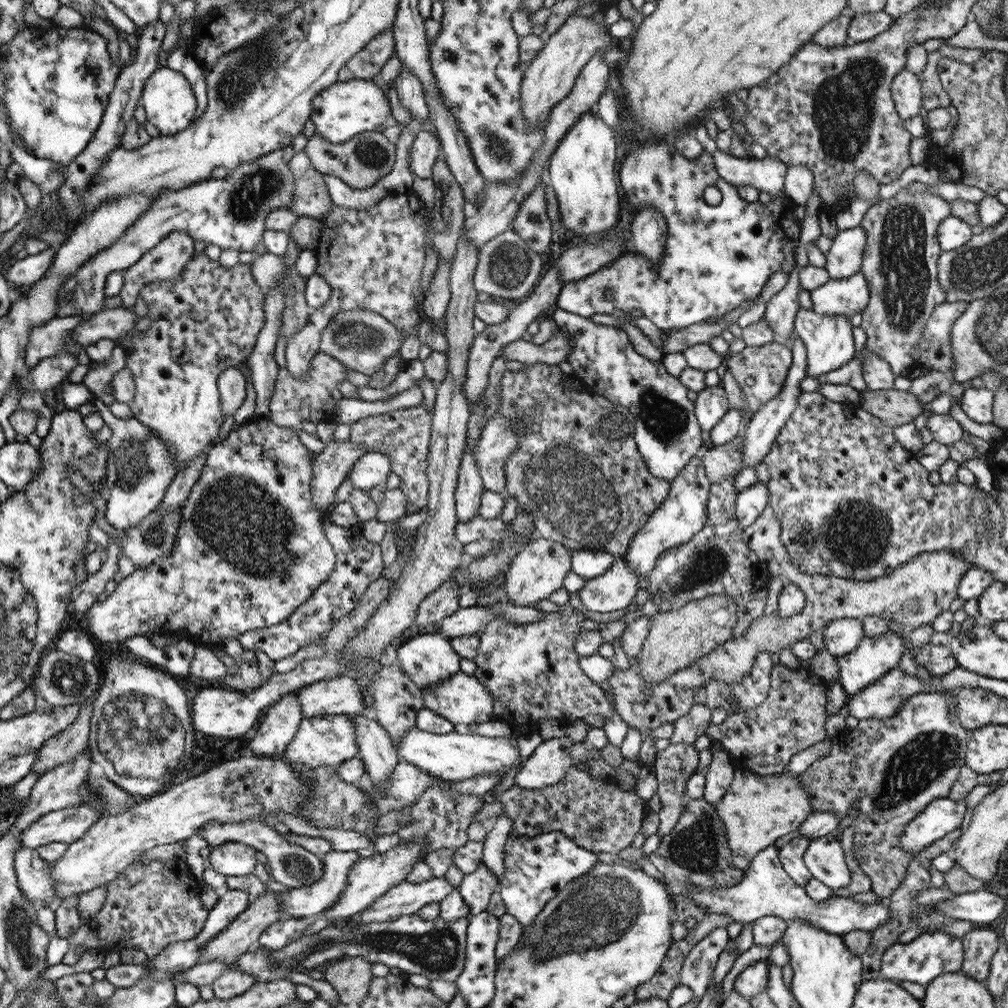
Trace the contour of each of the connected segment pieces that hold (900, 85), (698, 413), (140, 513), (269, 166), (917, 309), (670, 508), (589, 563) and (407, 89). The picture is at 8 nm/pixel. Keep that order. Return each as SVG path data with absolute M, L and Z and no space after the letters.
M908 67L898 71L892 79L890 92L902 122L920 114L920 107L923 106L921 84L919 77Z
M722 386L706 387L705 390L698 393L698 398L693 404L696 421L706 435L731 410L730 402Z
M98 398L93 399L89 404L97 407L105 426L111 431L111 438L107 441L107 448L110 451L106 464L106 484L110 496L106 498L106 521L115 529L135 526L161 505L168 486L177 476L177 462L173 454L168 451L169 444L145 423L139 422L133 416L118 418Z
M282 149L274 150L266 156L260 156L252 162L240 162L238 168L228 171L226 178L208 178L202 182L196 182L193 186L186 186L183 190L162 194L160 198L130 225L126 233L122 233L108 249L100 249L94 257L88 259L80 269L72 273L72 277L66 277L60 283L60 289L56 293L56 317L72 316L75 312L84 315L94 315L104 308L104 284L106 277L112 272L124 271L136 264L138 260L150 249L153 249L166 235L174 231L184 231L194 237L194 240L204 240L205 244L216 244L222 250L234 249L254 252L258 241L262 241L266 230L266 217L270 211L292 208L294 194L297 187L297 179L290 170L288 161L283 160Z
M904 188L890 200L871 206L859 225L867 234L860 273L866 277L870 287L870 300L861 312L860 326L867 336L866 349L886 360L895 376L904 376L906 369L920 367L922 329L930 320L934 307L946 302L946 289L942 289L938 281L938 258L943 250L938 245L936 230L938 224L950 215L950 204L940 196L930 192L912 194Z
M700 454L694 456L679 471L672 481L670 490L662 504L650 515L645 526L632 538L626 554L622 556L628 562L630 570L641 578L647 576L656 566L658 559L668 550L683 546L697 534L708 519L708 499L712 483L706 477Z
M580 549L571 553L571 570L587 581L604 574L615 560L610 552Z
M404 68L394 82L402 106L406 110L410 110L422 122L430 119L430 109L425 101L420 80L412 72Z

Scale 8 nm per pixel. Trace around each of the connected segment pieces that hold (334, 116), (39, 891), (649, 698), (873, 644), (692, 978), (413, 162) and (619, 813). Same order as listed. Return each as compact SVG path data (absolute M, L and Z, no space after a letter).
M356 78L346 82L338 81L322 89L314 97L313 102L314 112L311 119L316 127L315 134L332 144L342 144L361 132L374 131L378 125L386 126L392 122L388 94L375 83L375 80Z
M20 847L16 851L14 869L18 887L33 904L41 900L48 908L58 903L50 874L51 865L38 854L37 849Z
M770 504L764 507L760 516L743 531L746 546L766 563L774 577L784 574L796 584L806 595L807 602L800 614L782 618L777 615L764 614L754 620L742 638L729 639L714 648L710 654L698 658L692 666L676 672L668 680L658 685L650 685L639 676L638 657L630 660L626 671L615 669L613 678L604 690L610 690L615 700L615 709L628 726L642 730L652 730L662 724L673 723L696 704L694 693L698 687L706 685L709 680L722 680L724 683L739 682L751 672L754 659L760 651L772 654L782 649L791 648L792 643L806 639L815 630L826 627L830 621L838 618L863 619L866 616L880 616L884 620L894 620L897 624L918 628L931 622L945 610L950 608L952 600L958 598L958 584L962 576L971 570L970 561L966 561L956 550L942 549L931 553L922 553L916 558L898 566L890 574L884 574L870 582L844 580L823 574L808 575L790 561L790 555L781 542L781 525Z
M891 630L874 638L864 638L860 641L860 645L856 647L856 650L850 654L837 657L839 678L837 681L842 684L844 691L846 691L846 703L852 695L862 691L864 687L879 680L882 676L885 676L890 670L898 668L898 662L900 657L905 652L904 639Z
M726 927L710 932L683 960L679 972L680 983L694 990L694 999L702 998L707 990L720 954L729 944Z
M418 130L410 150L409 168L420 178L432 178L434 163L440 154L440 139L432 132Z
M583 766L570 767L564 778L552 786L541 789L523 789L515 784L509 790L494 796L494 800L503 804L502 814L512 820L509 835L532 838L540 834L560 831L576 842L576 845L594 854L599 852L618 854L624 848L632 846L633 838L638 834L647 813L644 799L636 793L635 789L624 790L619 786L618 779L596 779Z

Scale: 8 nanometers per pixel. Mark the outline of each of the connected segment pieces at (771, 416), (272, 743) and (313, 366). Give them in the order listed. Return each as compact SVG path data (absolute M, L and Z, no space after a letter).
M794 335L790 340L789 347L792 351L792 366L790 366L788 376L786 376L783 392L775 396L775 398L762 407L758 413L753 414L749 424L747 424L747 428L743 430L743 434L739 434L739 444L741 445L739 447L742 448L741 456L743 457L744 468L751 467L755 469L759 463L763 462L772 444L775 443L778 434L780 434L781 429L784 427L784 424L790 419L792 412L797 406L797 396L802 392L800 389L800 381L806 378L806 346L804 346L802 338L798 338L797 335Z
M296 690L284 694L264 711L258 721L258 730L249 744L252 757L282 757L285 748L296 736L302 719L302 706L296 700Z
M320 350L310 359L310 369L300 379L294 377L287 367L279 367L276 388L269 407L269 420L277 426L296 431L302 430L304 421L316 424L322 421L326 414L333 414L336 404L343 399L338 391L338 383L346 381L348 369L350 368L345 364Z

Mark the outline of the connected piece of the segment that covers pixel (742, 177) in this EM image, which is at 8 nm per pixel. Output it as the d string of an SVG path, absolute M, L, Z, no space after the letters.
M716 149L714 152L716 171L734 186L754 186L759 192L767 192L772 200L784 196L784 185L788 165L778 157L754 158L736 157L729 152Z

